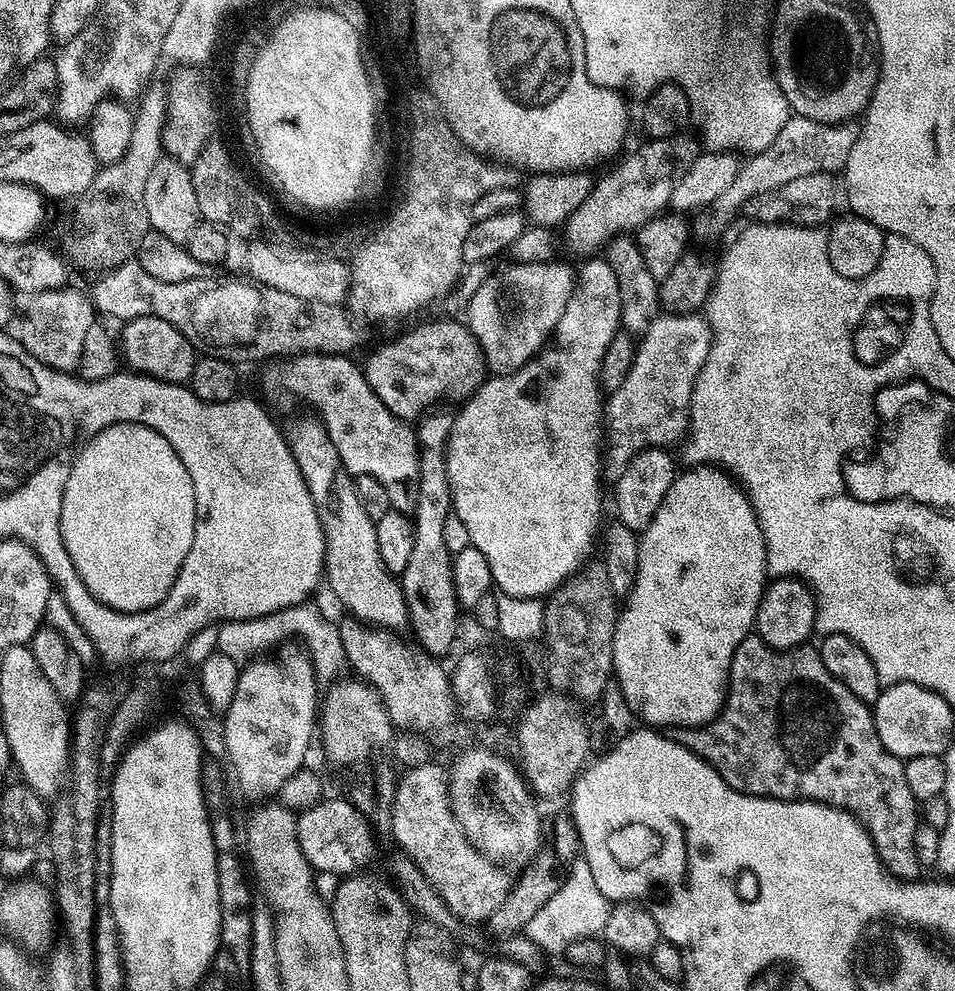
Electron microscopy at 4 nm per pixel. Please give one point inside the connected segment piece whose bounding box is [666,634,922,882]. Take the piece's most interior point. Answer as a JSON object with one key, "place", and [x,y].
{"place":[788,730]}

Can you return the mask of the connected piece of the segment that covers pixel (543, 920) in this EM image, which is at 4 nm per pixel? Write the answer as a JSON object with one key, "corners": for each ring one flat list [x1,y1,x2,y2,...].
{"corners":[[582,858,569,867,562,886,559,887,553,898,530,918,524,929,524,934,532,940,543,953,563,955,570,942,578,938,597,937,604,931,606,918,609,917,612,906,598,888,594,874,589,864]]}

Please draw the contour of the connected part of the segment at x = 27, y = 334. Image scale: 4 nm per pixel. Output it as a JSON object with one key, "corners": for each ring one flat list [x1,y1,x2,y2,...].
{"corners":[[53,286,45,292,37,292,27,301,28,313,24,316,24,329,18,332,18,339,30,355,44,363,45,368,71,373,79,369,82,342,94,322,94,304,88,292,64,287]]}

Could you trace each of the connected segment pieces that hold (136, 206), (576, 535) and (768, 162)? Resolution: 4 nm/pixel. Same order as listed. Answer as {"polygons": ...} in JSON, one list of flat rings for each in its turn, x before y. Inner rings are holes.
{"polygons":[[[149,94,141,99,143,102,133,115,134,131,126,154,112,164,103,165,75,201,72,232,66,244,69,254,84,268,111,270,133,259,140,240,150,230,145,202,146,181,162,155,160,136,167,105,163,95]],[[588,258,583,261,584,264,575,273,574,283,572,285,572,293,570,294,570,302,566,302,566,310,562,310,562,318,558,318,558,326,555,332,552,333,550,340,556,348,553,346,545,346,532,357,531,360,527,360,520,369,516,372,510,372,507,374,496,374,491,378,485,379,484,383,468,397,467,400,463,401,459,405,460,413,455,413,452,429,448,435,448,445,444,449,444,458,446,460,446,470,448,471,448,485,452,491,452,512,456,513,458,518,462,520,463,525,466,526,467,533,469,534,469,542,472,546,476,547,482,552,483,557,489,563,490,574,492,575,492,582,495,587,499,589,505,596,514,596,516,598,544,598,547,597,548,593,552,592,553,589,565,580,574,572,576,569,581,567,581,564,588,558,588,550,592,542,592,535,596,532,596,515,600,512,600,484,602,478,602,394,599,387,600,367,602,366,602,358,606,354,606,350,610,346,610,342,615,338,616,333,621,331,620,327,620,303,618,302,618,281,614,278,614,270,610,270,607,259,604,258]],[[789,115,786,126,778,132,778,138,766,146,766,150,753,152,747,157,748,161,740,164,734,182,710,206,695,213,690,224,693,237,700,240,716,240,739,217,745,206,758,194,766,194,770,190,778,190,778,186,786,186,786,182,793,182,794,178,805,177,806,174,819,172,839,173,844,167,846,158,854,150,858,128,855,123,823,124,814,122,805,116]]]}

